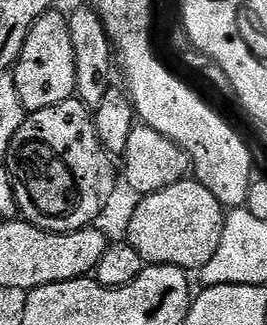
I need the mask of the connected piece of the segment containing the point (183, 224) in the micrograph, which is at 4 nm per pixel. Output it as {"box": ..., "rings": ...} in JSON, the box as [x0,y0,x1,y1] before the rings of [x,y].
{"box":[126,180,225,272],"rings":[[[184,180],[165,188],[156,194],[149,194],[138,199],[135,211],[127,222],[126,241],[131,243],[137,252],[141,252],[144,263],[152,266],[179,266],[188,272],[199,272],[209,260],[213,260],[213,252],[217,252],[217,244],[221,244],[221,232],[225,221],[225,208],[198,180]]]}

